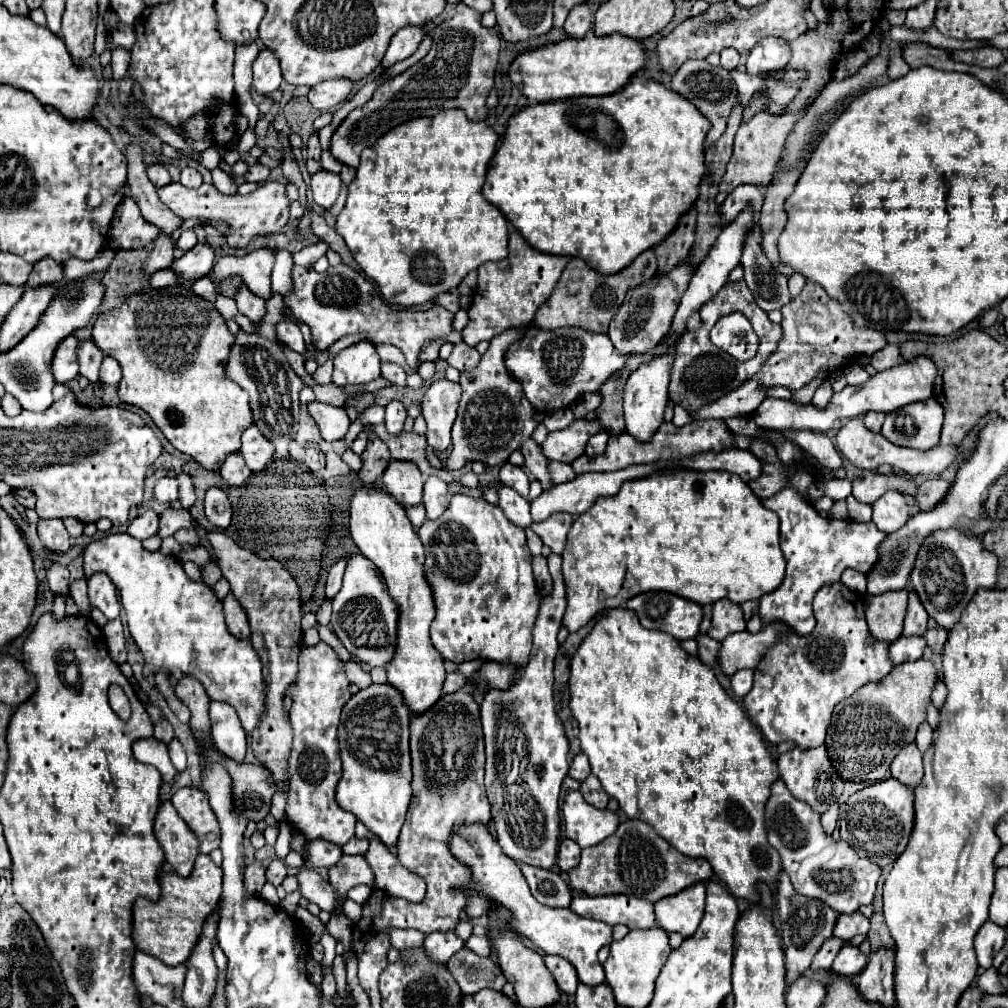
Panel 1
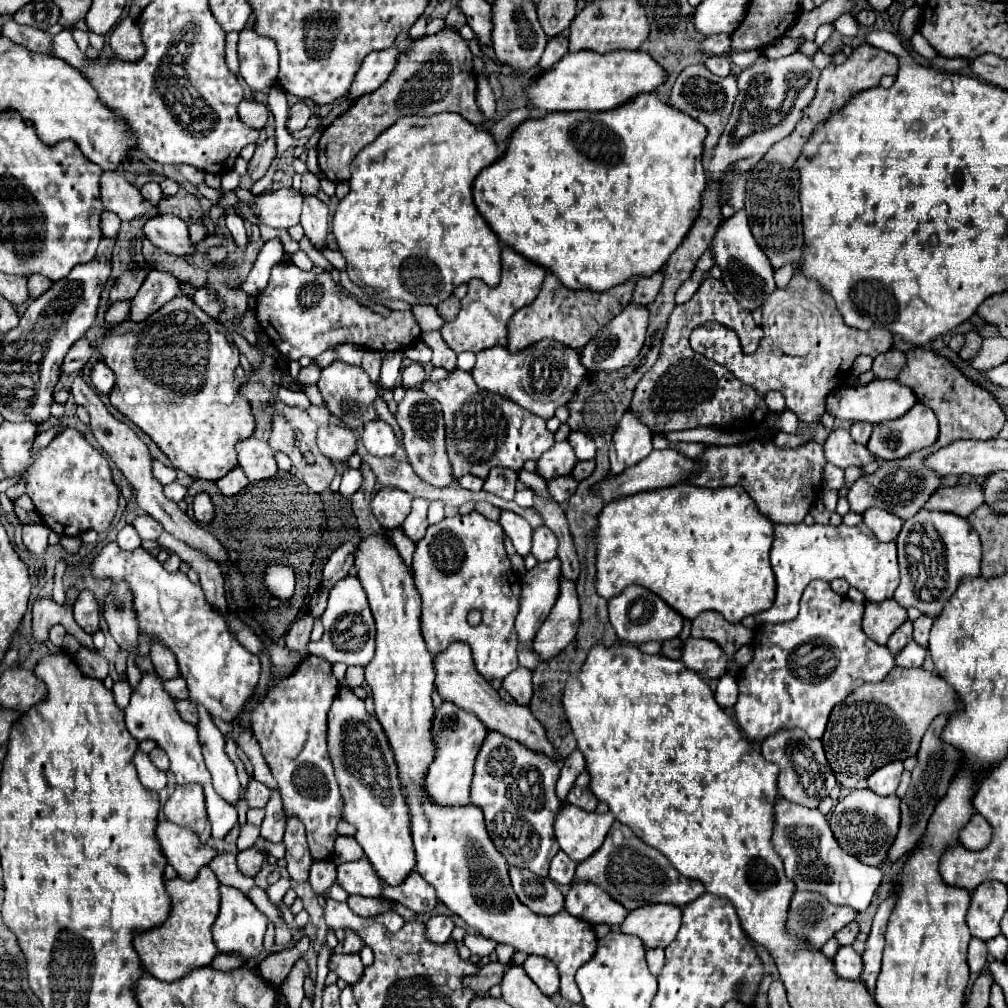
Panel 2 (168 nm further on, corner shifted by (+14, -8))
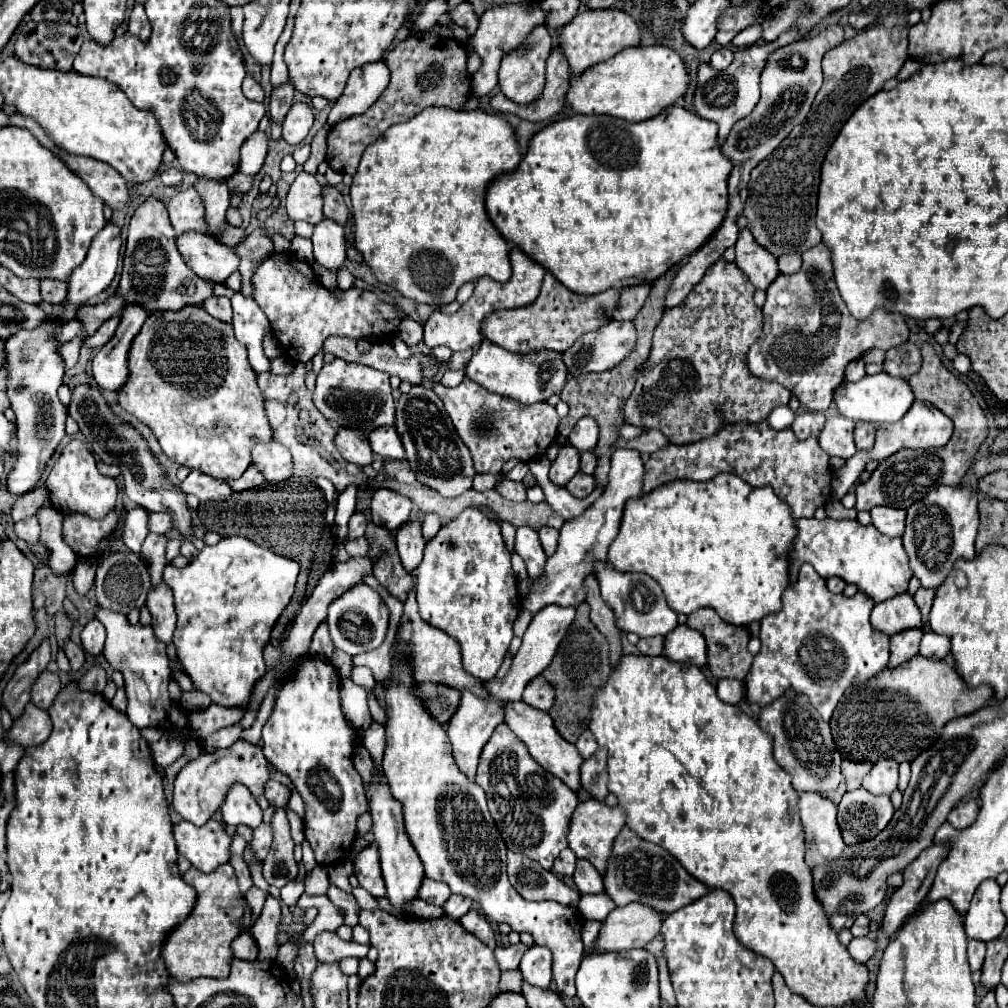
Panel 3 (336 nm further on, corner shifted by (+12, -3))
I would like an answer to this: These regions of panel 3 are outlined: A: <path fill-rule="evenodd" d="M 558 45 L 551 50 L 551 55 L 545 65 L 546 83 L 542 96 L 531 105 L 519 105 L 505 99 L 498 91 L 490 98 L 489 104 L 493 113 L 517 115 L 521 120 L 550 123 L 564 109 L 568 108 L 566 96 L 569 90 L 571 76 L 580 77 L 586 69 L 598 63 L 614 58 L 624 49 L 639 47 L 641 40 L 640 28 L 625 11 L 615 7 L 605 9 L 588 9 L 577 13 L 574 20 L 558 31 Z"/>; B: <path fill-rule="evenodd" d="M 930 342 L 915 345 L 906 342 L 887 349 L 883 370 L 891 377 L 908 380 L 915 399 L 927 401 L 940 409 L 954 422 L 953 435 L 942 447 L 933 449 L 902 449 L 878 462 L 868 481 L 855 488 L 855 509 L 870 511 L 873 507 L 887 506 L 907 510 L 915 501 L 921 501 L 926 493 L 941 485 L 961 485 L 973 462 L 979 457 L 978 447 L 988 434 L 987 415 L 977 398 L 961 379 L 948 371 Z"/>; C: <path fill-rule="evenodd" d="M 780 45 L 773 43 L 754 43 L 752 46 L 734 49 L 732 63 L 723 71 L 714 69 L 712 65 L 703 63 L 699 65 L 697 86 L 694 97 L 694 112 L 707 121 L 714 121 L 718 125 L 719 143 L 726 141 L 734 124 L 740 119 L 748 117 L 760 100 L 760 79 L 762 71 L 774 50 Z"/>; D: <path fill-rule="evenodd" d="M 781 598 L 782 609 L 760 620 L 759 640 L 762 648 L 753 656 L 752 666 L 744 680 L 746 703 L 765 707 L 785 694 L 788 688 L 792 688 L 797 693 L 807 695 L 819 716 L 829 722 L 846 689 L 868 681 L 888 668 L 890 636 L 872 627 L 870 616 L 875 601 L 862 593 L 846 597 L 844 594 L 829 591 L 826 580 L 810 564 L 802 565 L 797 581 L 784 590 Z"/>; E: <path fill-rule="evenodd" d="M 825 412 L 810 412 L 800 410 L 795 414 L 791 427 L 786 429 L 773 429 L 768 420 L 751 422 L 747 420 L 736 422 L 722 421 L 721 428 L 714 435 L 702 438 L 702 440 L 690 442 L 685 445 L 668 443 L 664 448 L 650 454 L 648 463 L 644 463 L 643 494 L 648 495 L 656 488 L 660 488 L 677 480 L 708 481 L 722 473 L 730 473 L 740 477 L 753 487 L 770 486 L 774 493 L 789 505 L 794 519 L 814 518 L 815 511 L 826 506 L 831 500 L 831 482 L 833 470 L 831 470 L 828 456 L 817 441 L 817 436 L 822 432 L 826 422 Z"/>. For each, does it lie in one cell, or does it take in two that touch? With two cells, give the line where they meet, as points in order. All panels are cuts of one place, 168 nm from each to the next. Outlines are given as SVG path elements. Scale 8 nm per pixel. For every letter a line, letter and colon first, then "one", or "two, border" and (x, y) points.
A: two, border (558, 46), (567, 61), (572, 75)
B: two, border (920, 345), (921, 366), (908, 380)
C: one
D: one
E: two, border (791, 427), (792, 432), (799, 439), (804, 439), (810, 435), (816, 436)

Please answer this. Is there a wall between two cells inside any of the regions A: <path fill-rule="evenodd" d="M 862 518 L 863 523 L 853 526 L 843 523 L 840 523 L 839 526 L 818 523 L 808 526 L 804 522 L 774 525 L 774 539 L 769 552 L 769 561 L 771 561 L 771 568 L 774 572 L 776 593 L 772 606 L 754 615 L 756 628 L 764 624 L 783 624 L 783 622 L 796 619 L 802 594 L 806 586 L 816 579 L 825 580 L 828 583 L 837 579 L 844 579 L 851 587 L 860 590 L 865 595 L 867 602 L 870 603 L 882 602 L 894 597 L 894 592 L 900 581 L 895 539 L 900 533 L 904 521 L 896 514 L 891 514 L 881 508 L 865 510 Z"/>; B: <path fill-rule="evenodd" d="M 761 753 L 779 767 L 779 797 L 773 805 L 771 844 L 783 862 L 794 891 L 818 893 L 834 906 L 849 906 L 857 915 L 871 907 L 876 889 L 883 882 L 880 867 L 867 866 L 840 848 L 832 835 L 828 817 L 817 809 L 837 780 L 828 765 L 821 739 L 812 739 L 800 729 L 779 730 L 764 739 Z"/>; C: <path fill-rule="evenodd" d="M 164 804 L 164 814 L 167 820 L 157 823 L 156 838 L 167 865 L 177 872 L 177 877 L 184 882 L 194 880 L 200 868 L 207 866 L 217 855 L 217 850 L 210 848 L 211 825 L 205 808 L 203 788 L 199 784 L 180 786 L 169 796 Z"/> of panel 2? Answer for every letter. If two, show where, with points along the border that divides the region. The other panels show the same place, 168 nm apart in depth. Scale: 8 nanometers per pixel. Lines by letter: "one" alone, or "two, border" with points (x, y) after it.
A: two, border (862, 523), (878, 540), (894, 541)
B: two, border (779, 797), (784, 797), (793, 803), (816, 809)
C: two, border (166, 820), (187, 827), (201, 842), (209, 843)

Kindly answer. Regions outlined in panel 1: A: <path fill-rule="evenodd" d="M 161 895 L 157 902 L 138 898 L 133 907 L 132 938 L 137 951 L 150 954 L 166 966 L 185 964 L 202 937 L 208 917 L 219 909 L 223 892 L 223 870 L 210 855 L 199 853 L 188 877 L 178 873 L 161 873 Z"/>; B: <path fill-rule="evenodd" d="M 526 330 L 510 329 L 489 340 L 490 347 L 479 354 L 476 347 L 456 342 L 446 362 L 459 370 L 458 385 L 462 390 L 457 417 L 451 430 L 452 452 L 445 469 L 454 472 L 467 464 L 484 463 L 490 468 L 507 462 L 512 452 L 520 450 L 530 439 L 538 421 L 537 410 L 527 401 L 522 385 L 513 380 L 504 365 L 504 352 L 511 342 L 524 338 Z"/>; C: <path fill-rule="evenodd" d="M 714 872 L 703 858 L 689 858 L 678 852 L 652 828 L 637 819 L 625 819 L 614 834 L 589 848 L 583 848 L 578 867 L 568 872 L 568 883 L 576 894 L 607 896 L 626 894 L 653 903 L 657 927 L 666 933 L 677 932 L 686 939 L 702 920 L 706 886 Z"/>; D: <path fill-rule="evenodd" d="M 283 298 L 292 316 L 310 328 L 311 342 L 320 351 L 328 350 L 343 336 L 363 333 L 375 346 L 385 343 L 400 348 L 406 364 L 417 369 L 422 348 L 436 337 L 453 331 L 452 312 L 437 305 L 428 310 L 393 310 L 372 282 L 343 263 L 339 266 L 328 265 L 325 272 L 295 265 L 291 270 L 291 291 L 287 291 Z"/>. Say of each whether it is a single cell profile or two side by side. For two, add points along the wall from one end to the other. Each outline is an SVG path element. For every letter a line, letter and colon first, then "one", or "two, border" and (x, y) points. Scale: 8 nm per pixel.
A: one
B: two, border (481, 354), (476, 365), (459, 371)
C: two, border (704, 884), (694, 884), (653, 903)
D: one

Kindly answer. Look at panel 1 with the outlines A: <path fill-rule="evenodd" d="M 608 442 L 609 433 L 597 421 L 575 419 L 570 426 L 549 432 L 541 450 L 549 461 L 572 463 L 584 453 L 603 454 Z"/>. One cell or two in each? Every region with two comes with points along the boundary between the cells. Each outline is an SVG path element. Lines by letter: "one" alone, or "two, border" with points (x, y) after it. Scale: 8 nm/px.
A: two, border (602, 430), (599, 429), (587, 440), (585, 452)

